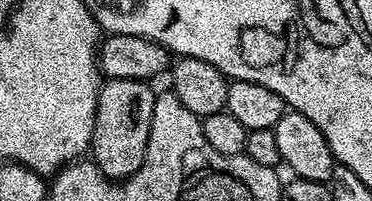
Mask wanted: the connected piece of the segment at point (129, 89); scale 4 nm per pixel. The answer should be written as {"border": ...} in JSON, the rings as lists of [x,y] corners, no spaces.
{"border":[[[109,79],[102,84],[97,96],[91,159],[97,165],[97,171],[105,177],[124,179],[139,171],[147,151],[151,115],[157,98],[151,86],[149,81],[139,79]]]}

